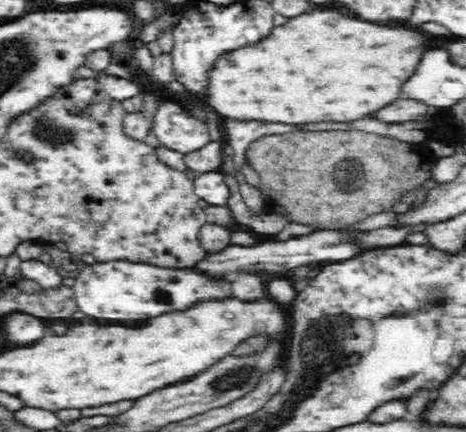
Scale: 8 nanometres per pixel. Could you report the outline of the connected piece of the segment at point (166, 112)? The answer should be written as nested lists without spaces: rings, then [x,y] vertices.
[[[176,101],[159,103],[151,129],[161,146],[183,154],[200,149],[212,141],[208,127],[186,113],[186,109]]]

